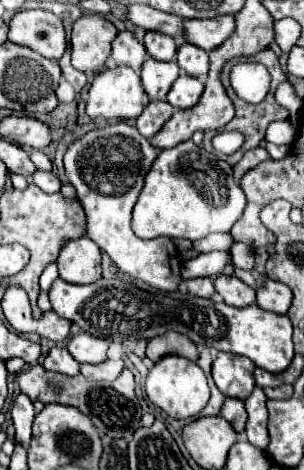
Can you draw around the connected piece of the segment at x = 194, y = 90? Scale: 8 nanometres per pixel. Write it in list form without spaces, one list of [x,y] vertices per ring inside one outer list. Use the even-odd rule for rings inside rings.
[[[180,74],[174,86],[170,88],[168,102],[180,110],[192,108],[200,100],[202,92],[204,92],[204,82],[200,78],[190,78],[188,74]]]

